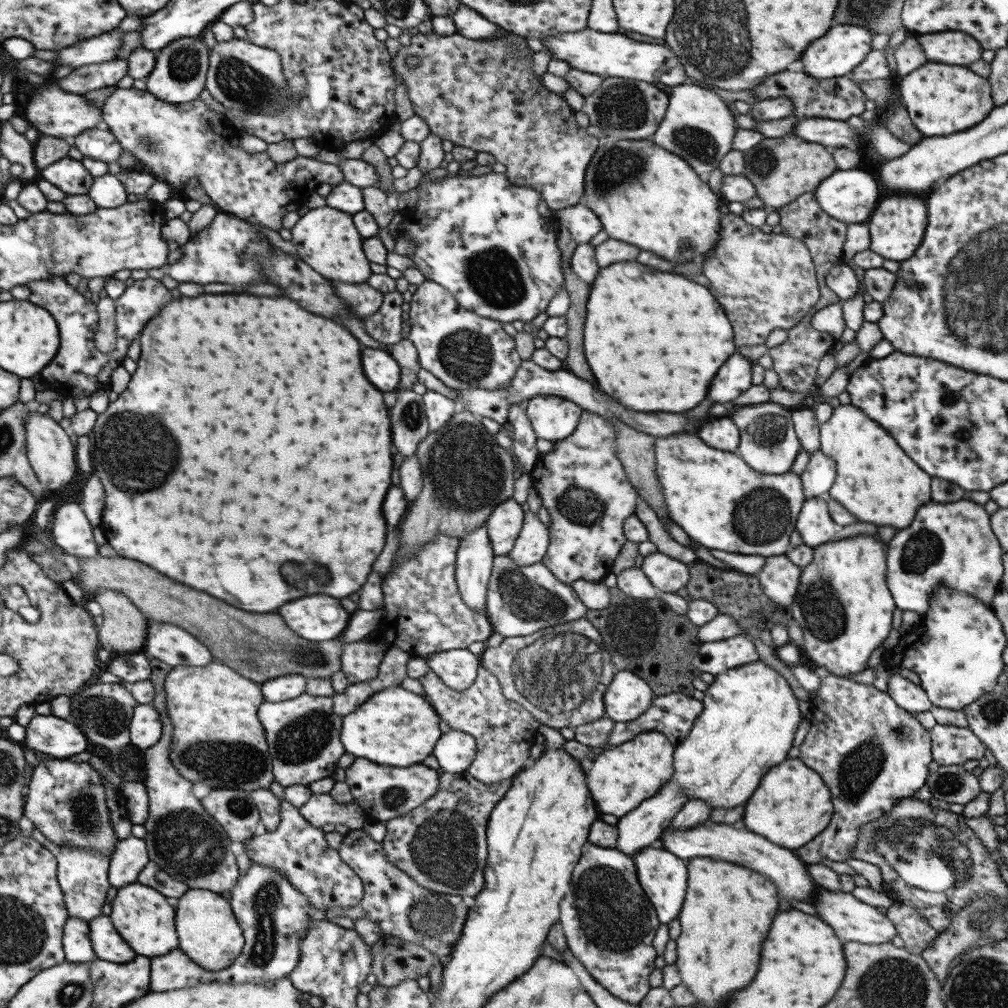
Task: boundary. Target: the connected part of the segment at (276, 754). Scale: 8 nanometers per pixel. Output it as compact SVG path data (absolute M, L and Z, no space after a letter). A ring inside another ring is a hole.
M304 693L282 702L262 703L258 718L264 726L269 753L273 762L273 775L283 787L310 785L321 778L332 777L344 746L340 742L342 718L333 711L332 697L318 697Z

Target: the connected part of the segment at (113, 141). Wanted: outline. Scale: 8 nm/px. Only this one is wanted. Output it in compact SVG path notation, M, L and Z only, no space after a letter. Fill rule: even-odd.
M98 128L86 130L71 139L74 147L82 152L85 158L100 160L106 164L118 163L123 153L121 144L109 130L98 130Z

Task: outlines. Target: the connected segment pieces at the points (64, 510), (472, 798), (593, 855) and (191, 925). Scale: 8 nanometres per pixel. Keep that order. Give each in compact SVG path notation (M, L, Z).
M78 501L64 503L53 514L53 519L48 528L49 537L62 553L73 554L80 560L82 558L94 558L98 556L98 544L92 535L93 526L84 514Z
M465 771L456 774L440 772L439 779L440 788L432 798L409 813L385 823L387 833L381 843L390 863L409 874L420 886L439 893L475 897L484 890L488 821L492 809L506 794L513 778L507 778L501 783L484 784Z
M586 841L581 852L582 858L572 874L570 892L560 902L560 922L564 926L568 948L584 964L592 978L610 994L631 1005L638 1005L651 989L649 976L657 968L654 965L657 954L652 946L652 940L660 926L656 910L640 886L632 857L622 854L618 849L596 846L590 841Z
M188 889L178 900L175 916L180 948L199 967L211 971L228 968L242 952L245 936L234 911L221 894L206 889Z

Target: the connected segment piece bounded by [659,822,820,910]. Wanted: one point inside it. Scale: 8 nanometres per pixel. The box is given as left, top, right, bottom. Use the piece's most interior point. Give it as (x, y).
(738, 845)

